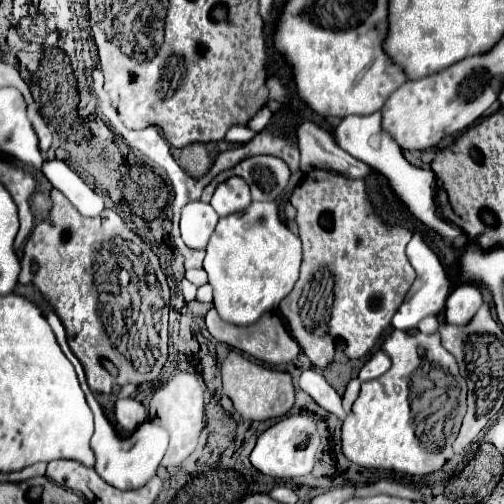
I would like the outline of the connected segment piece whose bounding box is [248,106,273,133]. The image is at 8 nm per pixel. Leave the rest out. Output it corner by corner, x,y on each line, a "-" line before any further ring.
265,106
249,121
248,126
256,133
259,133
266,127
272,116
273,114

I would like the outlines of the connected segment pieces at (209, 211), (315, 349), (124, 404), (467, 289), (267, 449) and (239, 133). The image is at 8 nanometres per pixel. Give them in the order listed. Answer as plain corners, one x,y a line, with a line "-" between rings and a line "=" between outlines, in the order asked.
187,203
181,211
181,239
191,249
205,249
211,233
215,231
217,221
219,215
209,203
=
313,169
301,179
289,201
297,209
295,223
299,227
299,239
303,243
303,263
301,277
295,289
281,301
279,311
285,317
293,339
299,343
301,351
315,367
325,369
333,361
335,343
339,339
345,341
345,355
349,359
361,359
379,343
383,331
391,325
395,311
403,303
405,293
415,281
415,271
405,255
411,233
403,227
387,227
373,215
361,179
345,179
329,171
=
117,399
115,403
115,419
125,431
135,431
137,425
145,421
145,407
135,399
=
475,285
457,287
447,299
445,321
451,325
467,325
483,305
483,295
=
289,415
259,435
257,445
251,451
249,459
251,459
253,467
259,469
261,473
277,477
277,479
287,479
287,477
309,475
313,469
315,451
317,451
317,435
315,435
313,417
=
235,125
233,129
229,129
229,133
225,135
225,141
229,143
245,143
253,137
255,133
249,129
249,127
243,127
243,125

